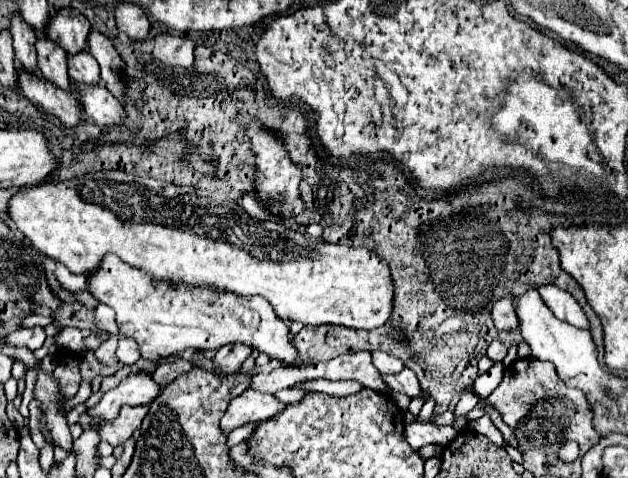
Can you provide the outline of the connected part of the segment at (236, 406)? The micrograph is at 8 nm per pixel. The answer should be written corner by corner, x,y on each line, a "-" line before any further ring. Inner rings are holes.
244,390
240,396
232,398
224,418
220,420
222,430
228,434
238,426
248,422
264,422
286,408
274,394
260,392
260,390

